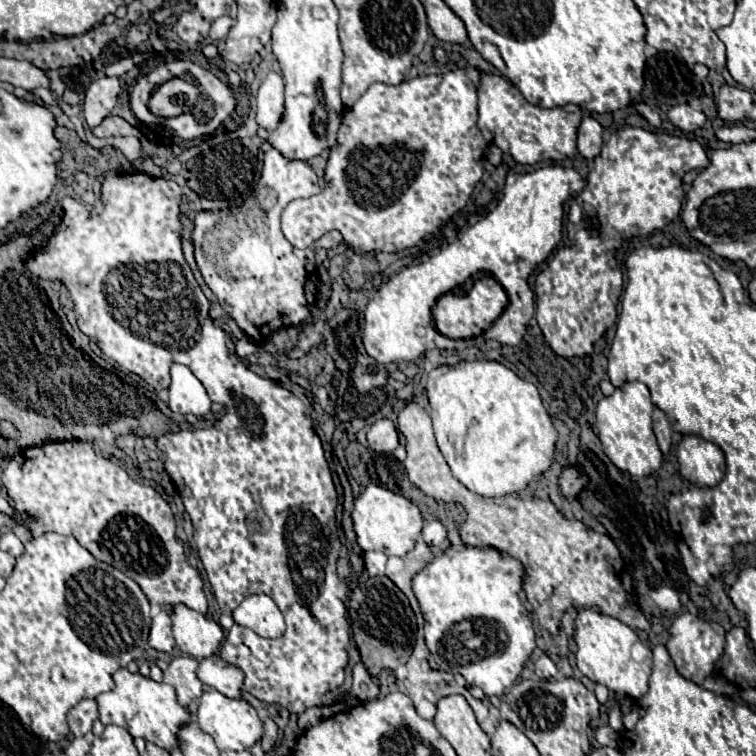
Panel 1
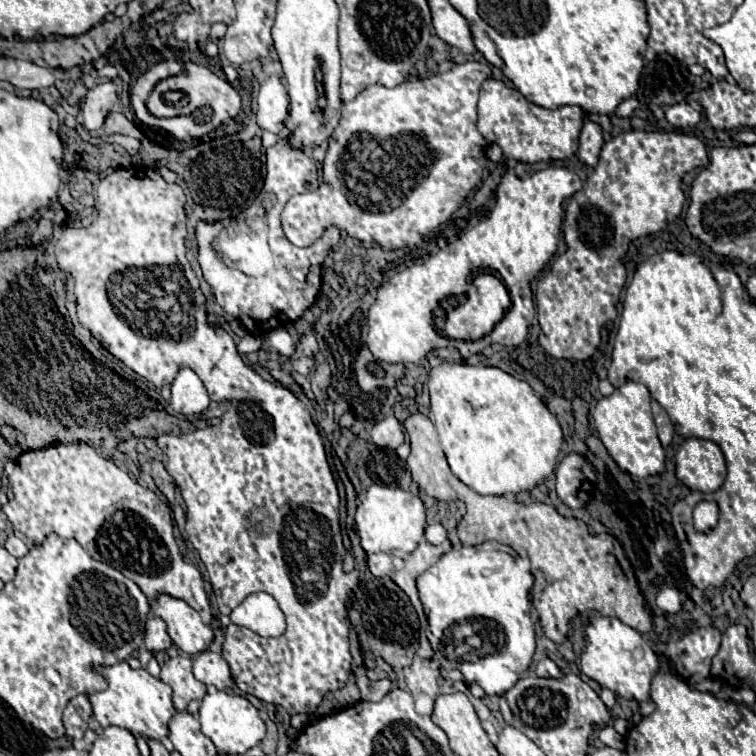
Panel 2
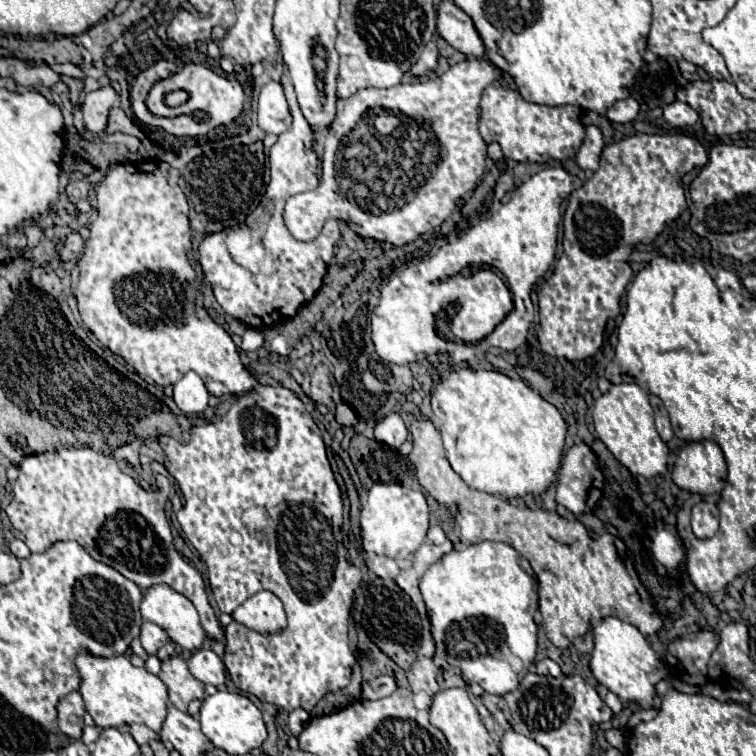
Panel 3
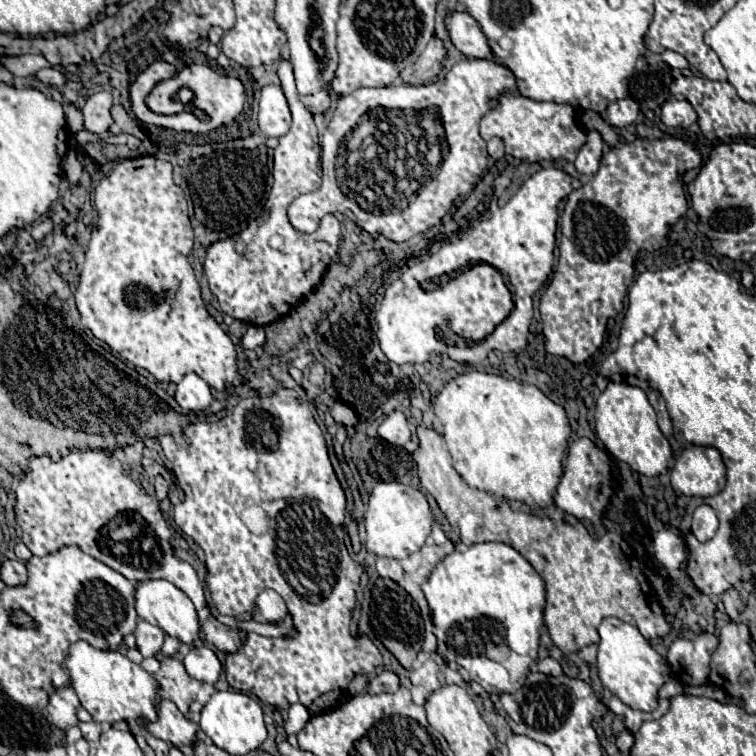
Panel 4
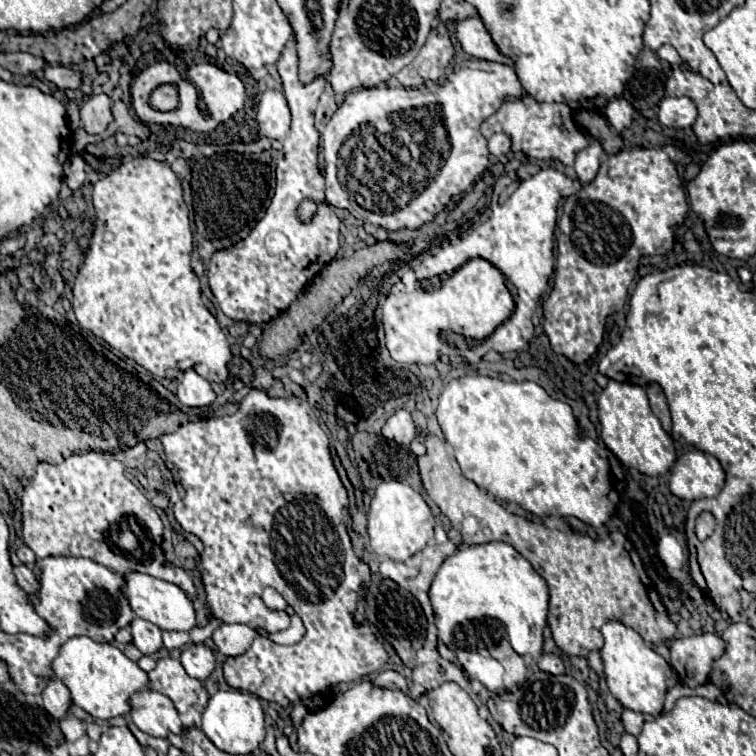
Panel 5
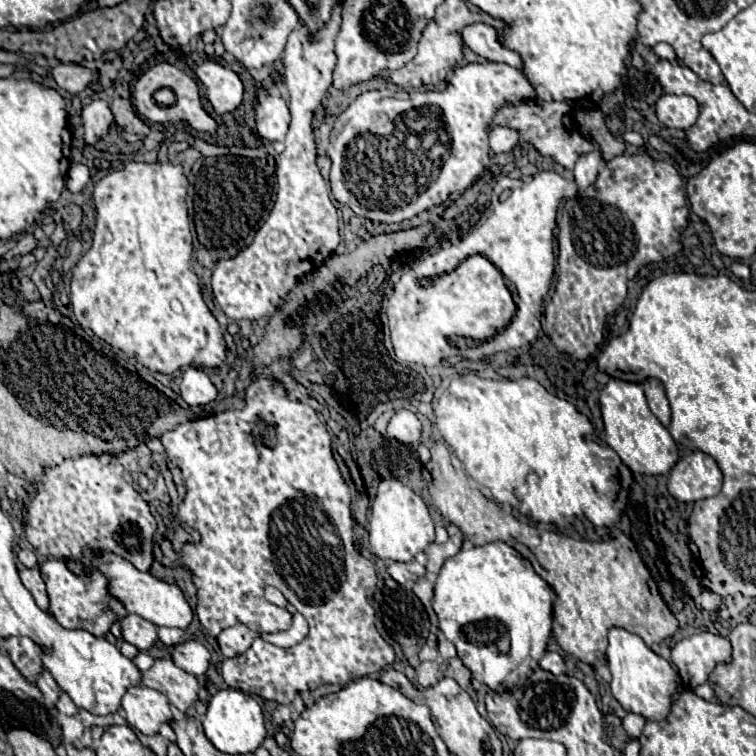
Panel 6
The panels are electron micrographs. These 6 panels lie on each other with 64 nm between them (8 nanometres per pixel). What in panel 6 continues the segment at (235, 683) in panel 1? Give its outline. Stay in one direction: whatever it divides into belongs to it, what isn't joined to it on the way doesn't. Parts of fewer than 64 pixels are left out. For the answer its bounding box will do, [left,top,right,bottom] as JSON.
[168,640,210,676]

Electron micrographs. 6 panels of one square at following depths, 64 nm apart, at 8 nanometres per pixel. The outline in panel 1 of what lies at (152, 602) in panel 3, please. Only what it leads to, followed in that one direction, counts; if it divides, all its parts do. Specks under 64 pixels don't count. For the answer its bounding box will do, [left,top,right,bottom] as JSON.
[170,604,224,660]

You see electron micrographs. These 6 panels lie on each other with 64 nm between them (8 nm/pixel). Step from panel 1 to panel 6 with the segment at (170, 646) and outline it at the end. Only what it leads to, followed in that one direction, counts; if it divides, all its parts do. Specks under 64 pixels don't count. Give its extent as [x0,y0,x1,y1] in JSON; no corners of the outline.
[120,616,158,652]

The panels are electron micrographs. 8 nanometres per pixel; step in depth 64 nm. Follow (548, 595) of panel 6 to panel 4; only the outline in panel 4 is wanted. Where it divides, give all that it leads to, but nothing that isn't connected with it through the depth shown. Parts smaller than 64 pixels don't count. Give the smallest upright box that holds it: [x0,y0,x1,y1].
[422,542,546,692]

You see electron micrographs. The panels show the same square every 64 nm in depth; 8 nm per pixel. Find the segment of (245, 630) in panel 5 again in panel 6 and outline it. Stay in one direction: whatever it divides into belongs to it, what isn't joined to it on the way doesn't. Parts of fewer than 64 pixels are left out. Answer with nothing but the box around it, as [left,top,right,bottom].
[217,624,258,658]

